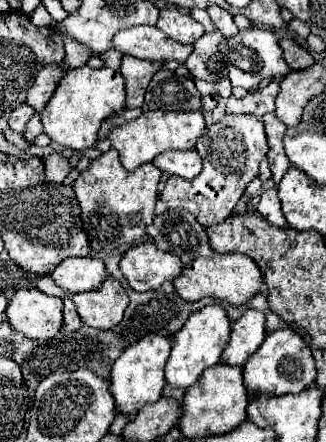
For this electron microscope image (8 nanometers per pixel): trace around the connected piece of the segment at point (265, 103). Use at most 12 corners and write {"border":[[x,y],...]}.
{"border":[[277,81],[259,91],[237,97],[221,97],[211,115],[247,113],[263,117],[275,111]]}

